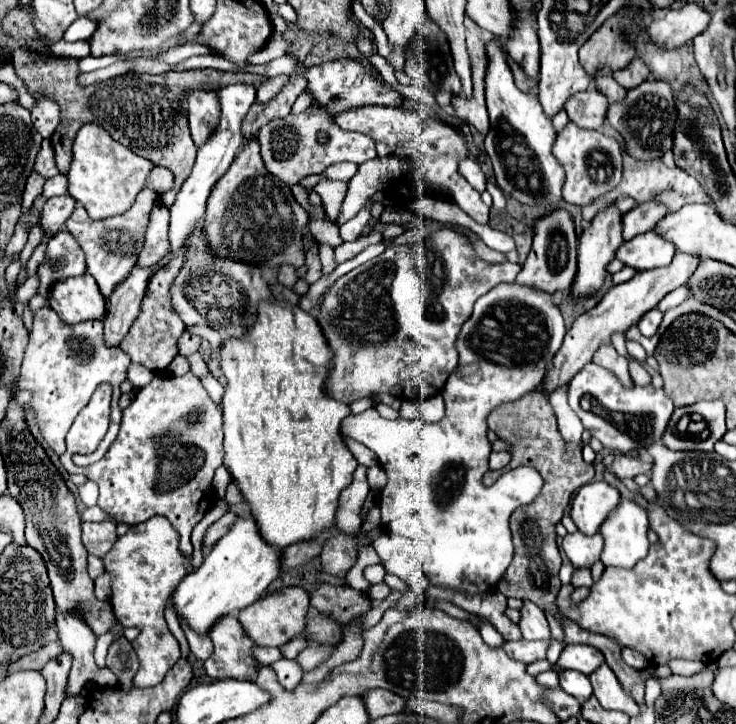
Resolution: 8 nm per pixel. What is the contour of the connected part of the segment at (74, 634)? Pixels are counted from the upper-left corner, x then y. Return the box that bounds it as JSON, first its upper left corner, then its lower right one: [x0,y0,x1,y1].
[55,611,117,695]

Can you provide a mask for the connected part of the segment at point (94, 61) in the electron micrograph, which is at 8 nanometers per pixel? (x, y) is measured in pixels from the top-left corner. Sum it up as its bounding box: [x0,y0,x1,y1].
[79,57,119,71]

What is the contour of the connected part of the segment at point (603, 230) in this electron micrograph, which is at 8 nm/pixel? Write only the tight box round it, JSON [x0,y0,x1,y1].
[571,203,623,299]

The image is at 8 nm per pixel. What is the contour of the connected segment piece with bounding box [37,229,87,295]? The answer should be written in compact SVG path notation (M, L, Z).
M61 229L49 243L45 251L45 259L37 269L37 275L41 279L39 293L47 295L51 285L67 279L77 277L87 271L85 257L79 247L79 243L73 239L73 235L67 229Z

